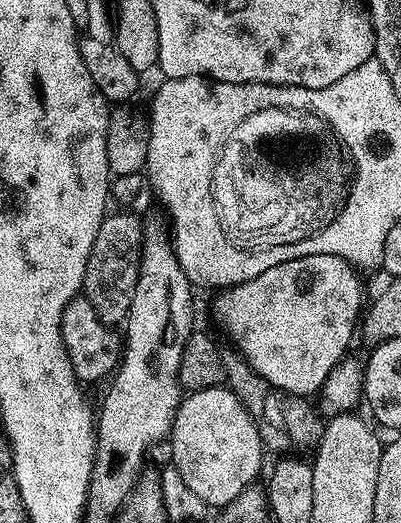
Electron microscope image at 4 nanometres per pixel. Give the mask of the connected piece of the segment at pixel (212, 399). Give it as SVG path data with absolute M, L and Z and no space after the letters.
M216 387L205 390L195 390L182 396L181 406L173 420L173 461L172 468L183 475L187 487L203 499L207 507L224 507L230 505L244 489L250 488L253 481L261 473L261 453L263 446L256 423L251 419L249 412L239 403L239 399L227 387Z

